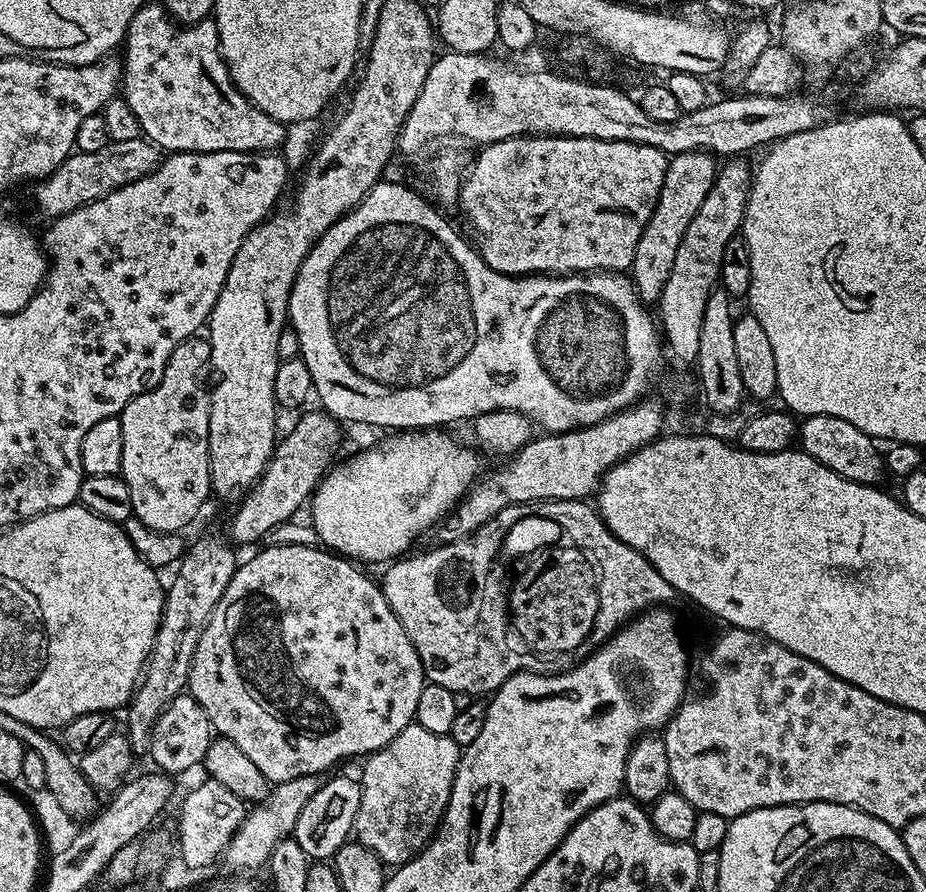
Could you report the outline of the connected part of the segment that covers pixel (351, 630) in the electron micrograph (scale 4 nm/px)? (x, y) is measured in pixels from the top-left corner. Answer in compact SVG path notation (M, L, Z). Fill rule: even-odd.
M268 544L257 556L241 563L230 578L230 586L226 586L226 594L218 598L218 606L210 614L202 636L198 638L198 646L194 650L194 658L188 675L187 691L206 710L213 729L223 739L234 742L254 766L270 782L281 784L290 778L318 776L327 773L327 768L348 760L351 756L367 757L378 749L386 747L389 742L408 724L413 723L418 710L418 697L426 683L424 667L418 658L418 650L414 650L414 642L406 634L402 622L390 610L390 602L386 602L384 591L379 583L371 580L364 572L359 572L353 561L323 547L317 546L282 546Z

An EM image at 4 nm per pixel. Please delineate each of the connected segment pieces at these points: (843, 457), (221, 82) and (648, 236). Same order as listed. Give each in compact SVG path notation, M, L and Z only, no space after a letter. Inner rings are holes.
M805 416L798 428L798 444L810 458L822 462L834 474L842 474L850 482L859 484L871 484L873 486L881 483L880 479L886 476L885 457L878 447L877 441L871 436L862 434L858 426L846 422L843 418L833 416Z
M146 2L139 10L138 14L134 14L134 18L128 27L127 37L122 45L122 63L124 65L124 74L122 77L122 99L130 106L130 110L134 110L134 118L138 118L138 126L141 133L147 139L151 140L157 148L165 153L174 152L276 152L284 144L289 129L274 118L270 118L270 114L262 114L262 110L258 110L258 106L254 106L250 101L244 99L244 95L237 90L236 84L232 80L230 70L226 66L226 62L220 53L220 43L218 42L218 34L216 33L216 21L209 18L198 22L181 26L168 15L163 3Z
M705 150L683 152L669 159L666 178L662 178L662 190L658 194L654 214L650 214L650 222L646 222L642 238L638 238L630 269L632 285L635 286L641 300L659 301L666 282L670 282L670 270L674 270L674 257L678 255L678 245L682 242L686 229L690 227L690 222L694 222L694 214L698 214L706 194L710 194L717 171L717 157Z

